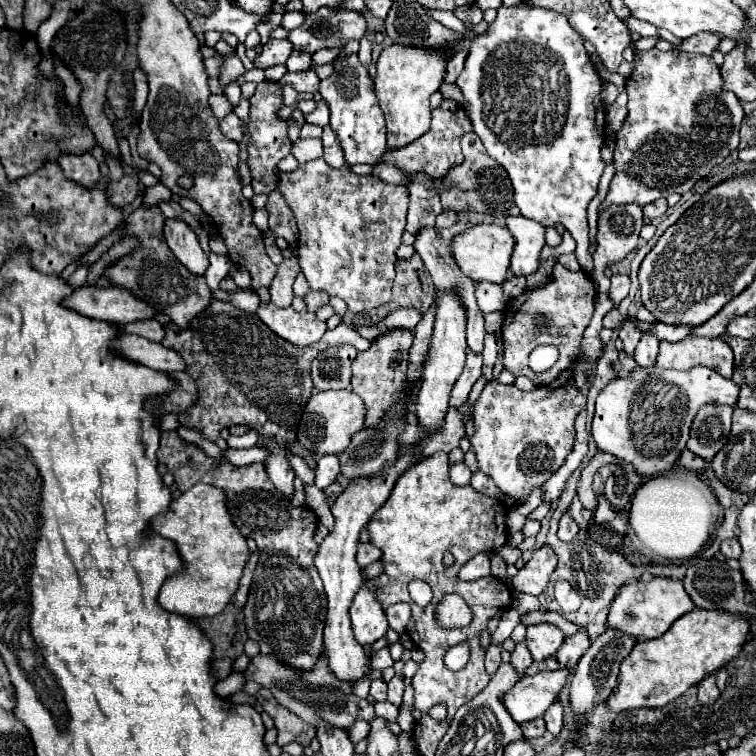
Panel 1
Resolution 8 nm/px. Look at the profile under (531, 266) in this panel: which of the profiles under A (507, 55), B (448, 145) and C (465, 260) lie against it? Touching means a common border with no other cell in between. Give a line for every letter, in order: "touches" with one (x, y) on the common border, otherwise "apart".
A: touches (534, 220)
B: apart
C: touches (513, 249)

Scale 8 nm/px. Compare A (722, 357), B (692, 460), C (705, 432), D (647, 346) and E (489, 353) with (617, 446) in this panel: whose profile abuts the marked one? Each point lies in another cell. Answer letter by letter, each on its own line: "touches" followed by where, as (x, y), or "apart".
A: touches (708, 367)
B: touches (679, 455)
C: touches (698, 410)
D: touches (644, 366)
E: apart

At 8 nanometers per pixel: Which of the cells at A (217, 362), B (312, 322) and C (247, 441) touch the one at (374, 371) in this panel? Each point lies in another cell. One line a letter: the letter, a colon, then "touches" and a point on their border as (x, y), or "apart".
A: touches (367, 349)
B: apart
C: apart

